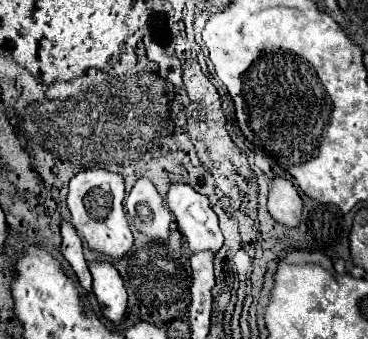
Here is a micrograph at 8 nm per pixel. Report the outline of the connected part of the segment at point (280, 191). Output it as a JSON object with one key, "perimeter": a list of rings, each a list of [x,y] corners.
{"perimeter":[[[275,178],[269,194],[269,214],[285,228],[297,228],[301,222],[301,196],[291,180]]]}

